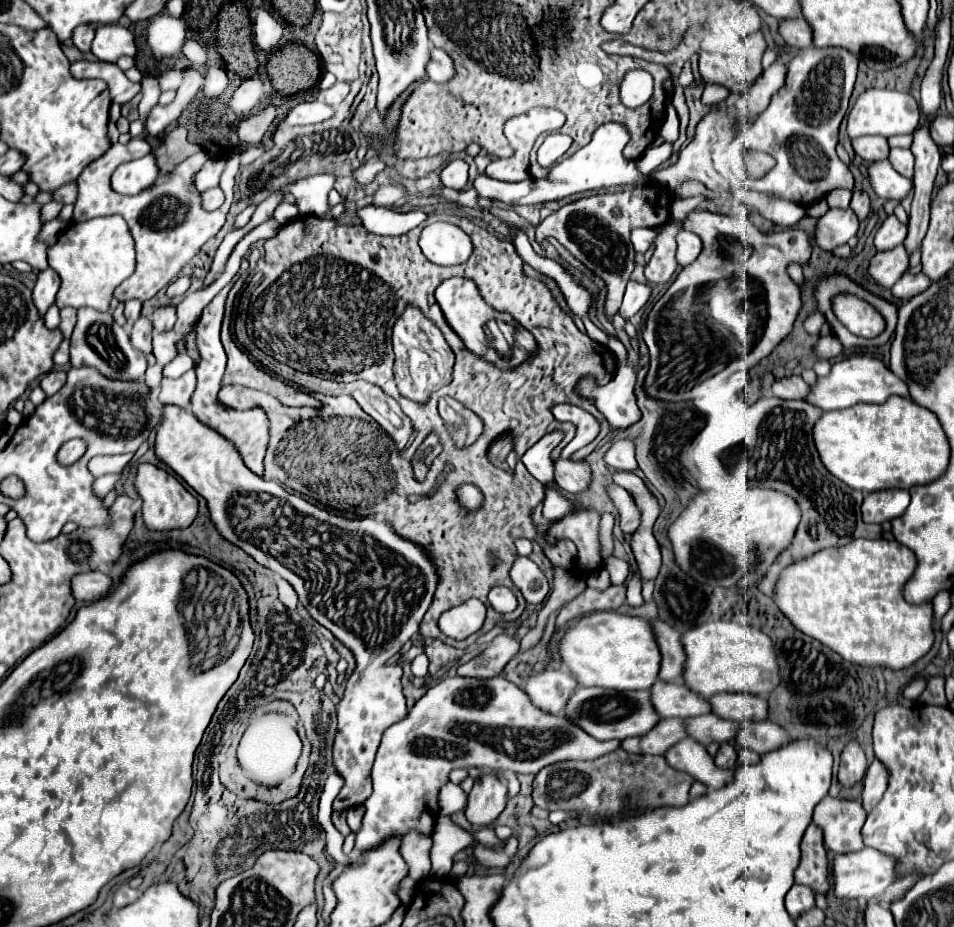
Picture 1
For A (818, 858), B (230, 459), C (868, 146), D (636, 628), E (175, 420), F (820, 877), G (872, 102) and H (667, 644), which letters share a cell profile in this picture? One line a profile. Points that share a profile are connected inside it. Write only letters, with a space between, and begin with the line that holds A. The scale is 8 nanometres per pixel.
A F
B E
C
D
G
H

